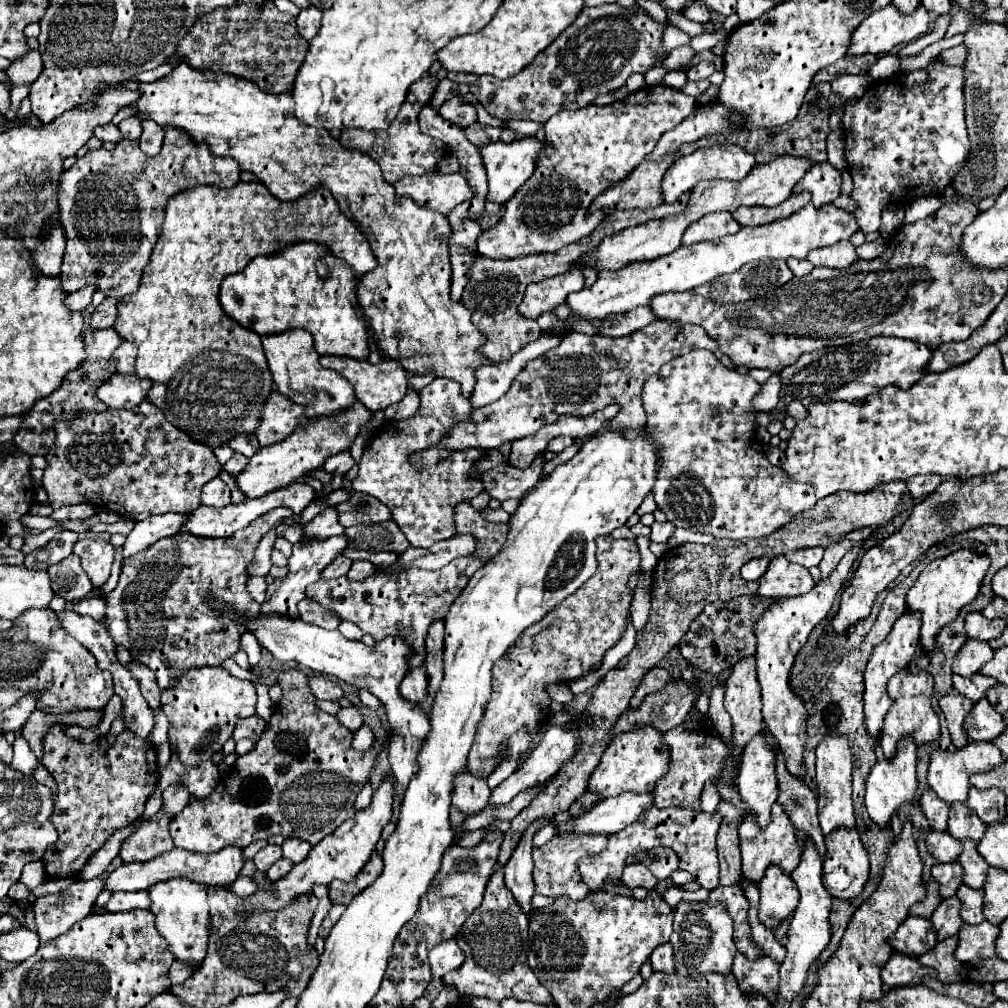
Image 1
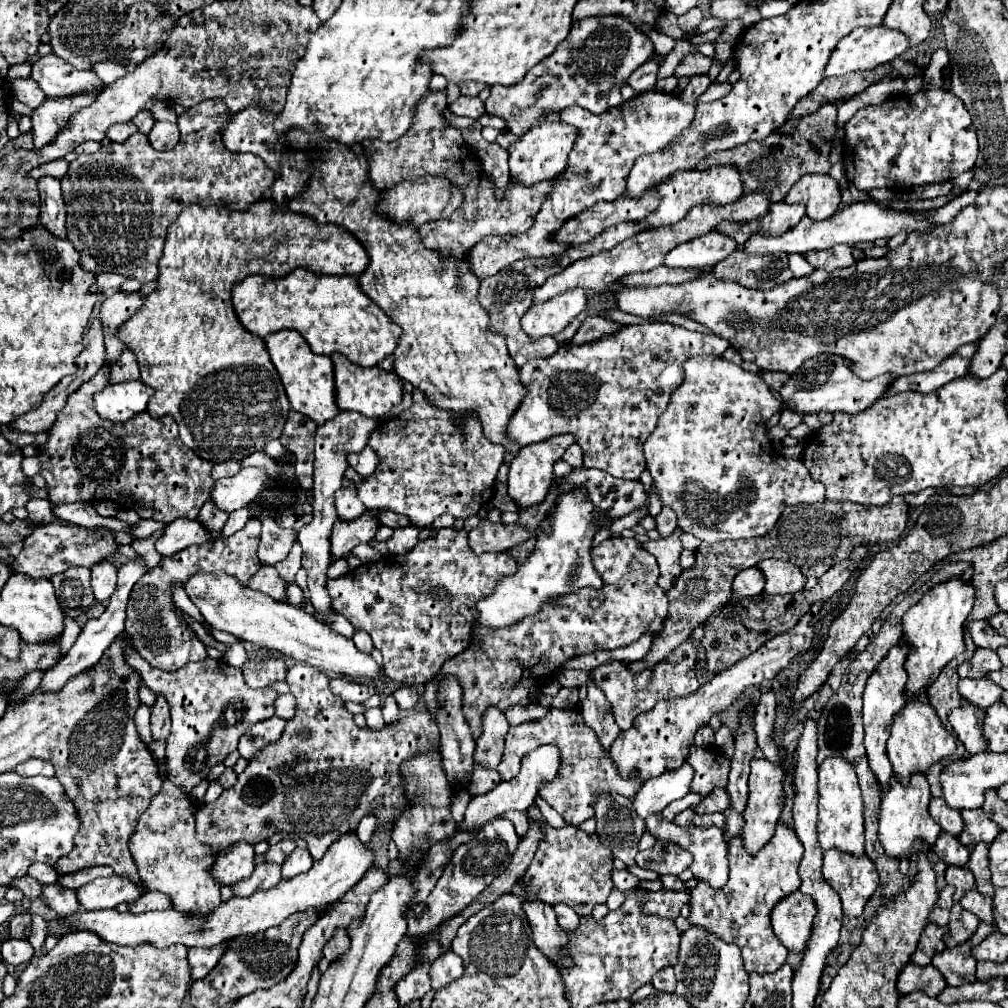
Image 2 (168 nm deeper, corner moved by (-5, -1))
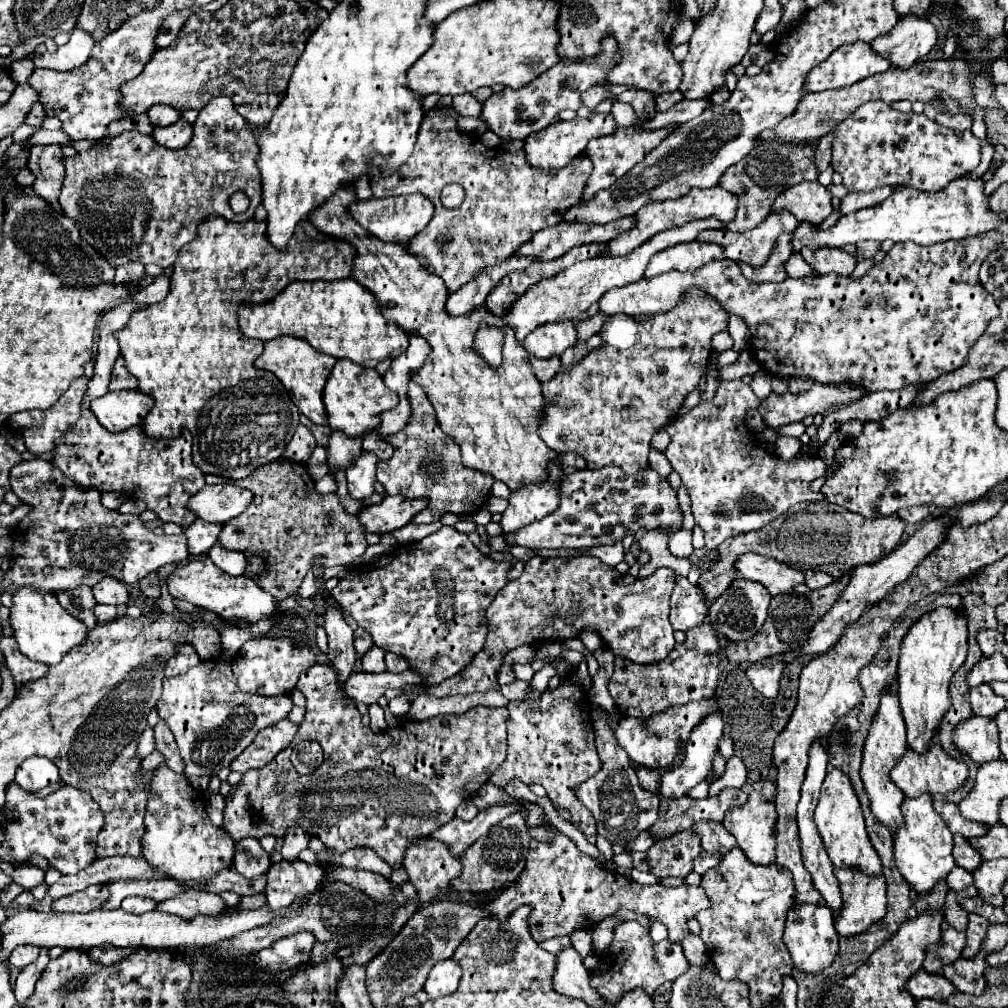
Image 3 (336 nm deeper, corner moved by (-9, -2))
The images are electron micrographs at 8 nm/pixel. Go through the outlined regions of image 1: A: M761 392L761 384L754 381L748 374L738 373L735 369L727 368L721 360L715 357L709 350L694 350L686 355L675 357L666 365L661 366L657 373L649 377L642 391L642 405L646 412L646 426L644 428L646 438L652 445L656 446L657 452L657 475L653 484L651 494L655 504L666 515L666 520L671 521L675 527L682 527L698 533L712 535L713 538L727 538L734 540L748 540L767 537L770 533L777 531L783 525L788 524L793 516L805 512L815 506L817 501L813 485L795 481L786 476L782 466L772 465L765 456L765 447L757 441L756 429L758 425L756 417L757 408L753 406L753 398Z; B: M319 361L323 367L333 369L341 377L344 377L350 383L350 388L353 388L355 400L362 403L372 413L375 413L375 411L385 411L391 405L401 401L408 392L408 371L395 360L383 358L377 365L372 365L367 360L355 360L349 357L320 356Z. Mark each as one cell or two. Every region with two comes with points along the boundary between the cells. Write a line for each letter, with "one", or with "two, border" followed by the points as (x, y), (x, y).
A: one
B: one

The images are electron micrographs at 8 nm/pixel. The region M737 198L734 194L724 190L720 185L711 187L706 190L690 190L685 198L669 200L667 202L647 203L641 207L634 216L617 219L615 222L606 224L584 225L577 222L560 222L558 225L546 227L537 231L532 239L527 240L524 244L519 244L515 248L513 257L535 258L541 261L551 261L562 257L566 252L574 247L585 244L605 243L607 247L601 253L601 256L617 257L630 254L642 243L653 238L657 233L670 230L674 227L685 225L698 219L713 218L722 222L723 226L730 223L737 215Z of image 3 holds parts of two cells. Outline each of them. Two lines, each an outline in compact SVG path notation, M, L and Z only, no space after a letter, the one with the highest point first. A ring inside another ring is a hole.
M717 185L717 187L711 187L706 190L690 190L689 194L685 195L685 198L667 202L647 203L634 215L635 225L628 231L611 239L607 247L602 251L601 256L617 257L630 254L630 252L637 247L641 247L642 243L653 238L657 233L662 233L662 231L670 230L698 219L717 219L725 227L737 215L738 202L734 194Z
M626 216L626 218L617 219L615 222L601 225L584 225L583 223L577 222L560 222L558 225L553 225L552 227L546 227L546 229L537 231L535 235L532 236L532 239L527 240L524 244L519 244L519 247L515 248L513 252L513 257L531 257L539 260L539 262L551 261L558 259L558 257L562 257L562 255L566 254L566 252L579 245L594 243L608 244L611 239L614 239L617 235L628 231L634 225L634 216Z

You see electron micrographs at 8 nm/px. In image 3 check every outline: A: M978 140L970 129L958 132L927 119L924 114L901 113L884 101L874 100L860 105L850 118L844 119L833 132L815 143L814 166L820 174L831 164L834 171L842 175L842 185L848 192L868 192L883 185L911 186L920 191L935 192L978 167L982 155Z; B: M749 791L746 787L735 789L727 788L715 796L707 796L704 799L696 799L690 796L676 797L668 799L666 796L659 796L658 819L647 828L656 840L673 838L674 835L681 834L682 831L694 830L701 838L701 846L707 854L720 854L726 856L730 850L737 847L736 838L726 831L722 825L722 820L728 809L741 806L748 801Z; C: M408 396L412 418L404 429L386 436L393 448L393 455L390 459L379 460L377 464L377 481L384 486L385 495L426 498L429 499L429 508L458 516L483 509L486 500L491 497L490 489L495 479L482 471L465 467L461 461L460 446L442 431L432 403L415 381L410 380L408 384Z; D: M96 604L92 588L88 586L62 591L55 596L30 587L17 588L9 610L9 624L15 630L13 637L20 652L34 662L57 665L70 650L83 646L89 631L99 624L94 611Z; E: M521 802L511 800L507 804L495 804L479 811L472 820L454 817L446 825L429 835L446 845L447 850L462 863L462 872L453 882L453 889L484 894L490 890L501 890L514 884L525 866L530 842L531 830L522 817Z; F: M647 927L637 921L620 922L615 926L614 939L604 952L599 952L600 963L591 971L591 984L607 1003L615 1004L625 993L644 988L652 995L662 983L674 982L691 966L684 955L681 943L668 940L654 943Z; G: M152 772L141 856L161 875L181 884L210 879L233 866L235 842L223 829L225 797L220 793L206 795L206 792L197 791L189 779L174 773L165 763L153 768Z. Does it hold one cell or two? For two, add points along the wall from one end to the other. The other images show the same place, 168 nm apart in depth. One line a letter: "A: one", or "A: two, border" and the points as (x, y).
A: two, border (834, 131), (830, 140), (831, 163)
B: two, border (720, 822), (699, 821), (693, 829)
C: one
D: two, border (54, 596), (59, 604), (76, 617), (88, 632)
E: two, border (519, 811), (512, 811), (501, 818), (459, 858)
F: one
G: two, border (207, 795), (205, 810), (209, 820), (215, 826), (222, 828)

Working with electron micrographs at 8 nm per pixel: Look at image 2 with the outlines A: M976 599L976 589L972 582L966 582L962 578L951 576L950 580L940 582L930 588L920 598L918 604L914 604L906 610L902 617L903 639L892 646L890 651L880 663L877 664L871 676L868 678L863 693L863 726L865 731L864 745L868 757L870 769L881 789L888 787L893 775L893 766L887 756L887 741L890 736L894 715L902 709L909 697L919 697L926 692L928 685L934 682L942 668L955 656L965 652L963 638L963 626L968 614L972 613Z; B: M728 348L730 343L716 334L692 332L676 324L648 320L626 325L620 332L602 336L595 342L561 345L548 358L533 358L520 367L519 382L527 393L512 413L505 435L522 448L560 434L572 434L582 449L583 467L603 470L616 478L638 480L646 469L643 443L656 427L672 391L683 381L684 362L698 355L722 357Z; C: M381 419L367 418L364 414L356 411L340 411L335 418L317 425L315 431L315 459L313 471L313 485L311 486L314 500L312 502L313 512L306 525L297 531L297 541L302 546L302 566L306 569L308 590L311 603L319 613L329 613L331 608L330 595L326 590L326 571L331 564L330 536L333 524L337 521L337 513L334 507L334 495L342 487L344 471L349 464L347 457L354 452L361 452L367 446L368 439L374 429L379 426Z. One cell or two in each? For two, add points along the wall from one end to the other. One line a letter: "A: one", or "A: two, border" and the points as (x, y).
A: two, border (902, 640), (912, 648), (903, 663), (907, 675), (905, 694), (908, 697)
B: one
C: one

